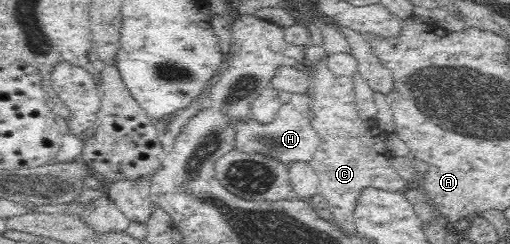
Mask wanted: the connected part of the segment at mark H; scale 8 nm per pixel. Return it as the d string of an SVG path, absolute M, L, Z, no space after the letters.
M293 94L292 100L287 104L279 105L276 118L269 124L259 125L255 120L250 119L247 122L236 122L231 128L235 130L234 147L243 152L261 152L265 156L283 162L287 167L295 164L309 165L313 152L319 146L319 140L315 129L311 128L308 118L311 114L311 103L313 98L304 94Z

